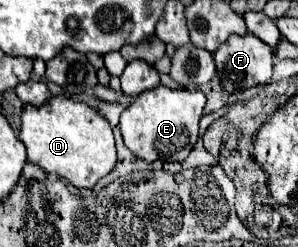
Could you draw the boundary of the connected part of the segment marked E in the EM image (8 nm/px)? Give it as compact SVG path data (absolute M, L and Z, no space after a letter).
M159 84L147 92L141 92L121 114L121 134L125 146L147 162L181 162L189 156L197 142L199 118L205 108L205 94L199 90L167 88Z

